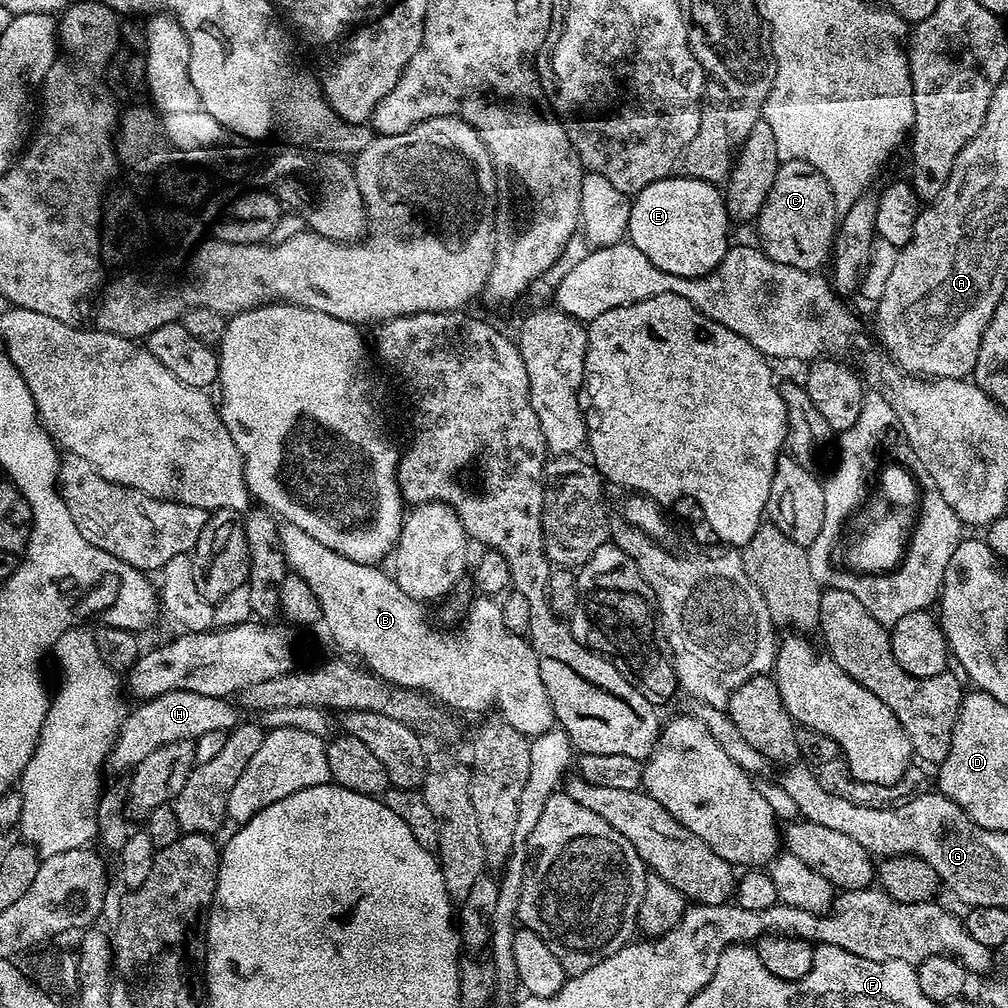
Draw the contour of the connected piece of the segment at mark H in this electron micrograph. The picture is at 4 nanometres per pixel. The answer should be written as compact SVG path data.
M171 691L158 698L141 701L125 715L108 759L110 768L129 771L159 746L176 741L196 741L206 732L228 732L242 720L241 709L225 697L197 694L194 691Z

